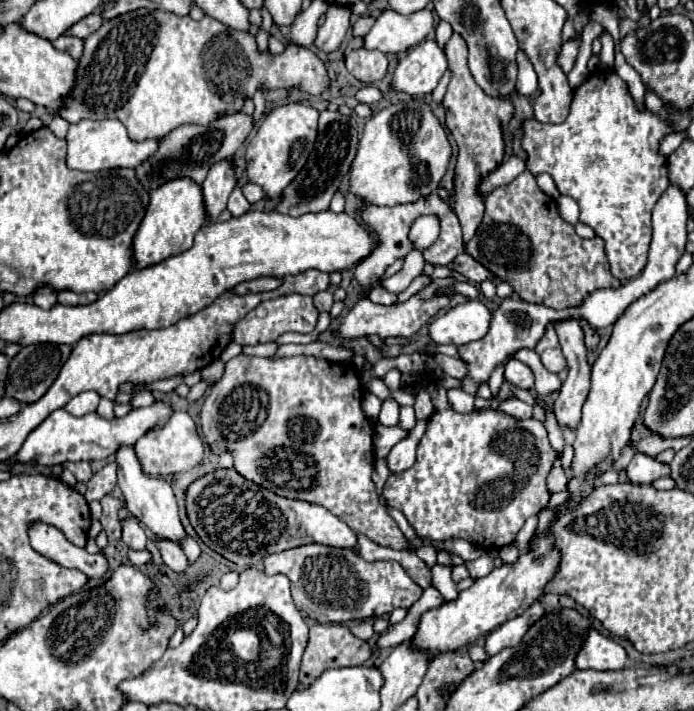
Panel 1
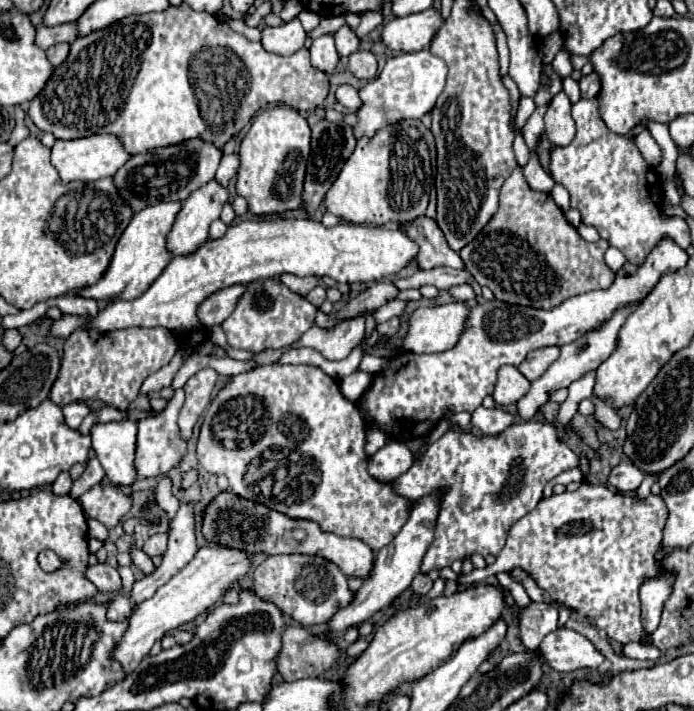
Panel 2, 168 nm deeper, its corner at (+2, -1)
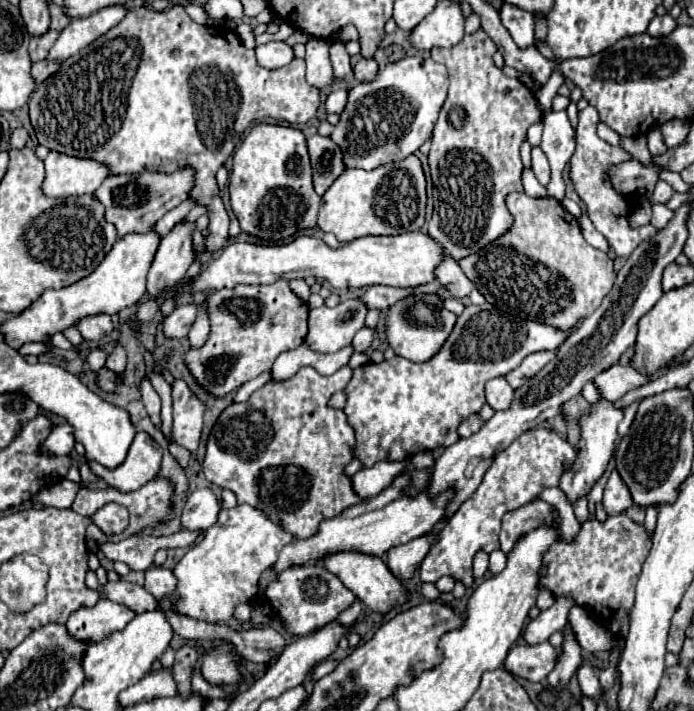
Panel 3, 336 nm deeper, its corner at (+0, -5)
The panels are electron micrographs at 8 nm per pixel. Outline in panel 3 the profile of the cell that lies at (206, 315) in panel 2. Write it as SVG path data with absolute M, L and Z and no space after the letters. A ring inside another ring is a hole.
M179 304L163 322L165 338L185 338L197 314L195 304Z

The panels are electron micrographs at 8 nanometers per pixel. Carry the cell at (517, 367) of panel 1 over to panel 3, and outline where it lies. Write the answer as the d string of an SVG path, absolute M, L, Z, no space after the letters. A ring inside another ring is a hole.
M503 376L489 380L487 386L485 386L487 404L489 404L493 410L507 410L507 406L511 406L513 392L515 392L515 390L507 384L507 380L505 380Z

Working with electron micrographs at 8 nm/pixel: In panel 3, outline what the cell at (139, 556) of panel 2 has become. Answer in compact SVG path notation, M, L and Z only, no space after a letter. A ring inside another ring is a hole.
M151 568L145 572L145 590L149 594L153 594L157 600L163 600L163 598L173 600L175 588L177 588L177 582L175 582L175 574L171 570Z

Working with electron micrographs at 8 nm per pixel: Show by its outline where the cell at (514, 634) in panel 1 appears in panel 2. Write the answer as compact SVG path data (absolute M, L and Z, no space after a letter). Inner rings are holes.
M531 602L527 608L521 610L519 616L519 640L525 648L535 650L541 640L557 630L557 610L551 604L535 604Z

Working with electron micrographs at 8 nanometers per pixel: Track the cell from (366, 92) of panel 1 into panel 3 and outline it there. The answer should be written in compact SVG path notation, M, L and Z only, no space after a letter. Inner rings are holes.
M335 90L325 100L325 112L327 114L339 114L347 104L347 90Z

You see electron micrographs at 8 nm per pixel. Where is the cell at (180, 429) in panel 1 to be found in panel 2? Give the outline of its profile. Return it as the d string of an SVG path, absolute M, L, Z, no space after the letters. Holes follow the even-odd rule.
M179 388L175 390L173 400L169 402L169 406L163 412L139 422L139 434L137 434L137 472L139 472L139 478L165 476L169 470L179 466L181 460L185 458L187 442L181 438L181 430L177 426L177 414L179 414L184 401L184 390Z

